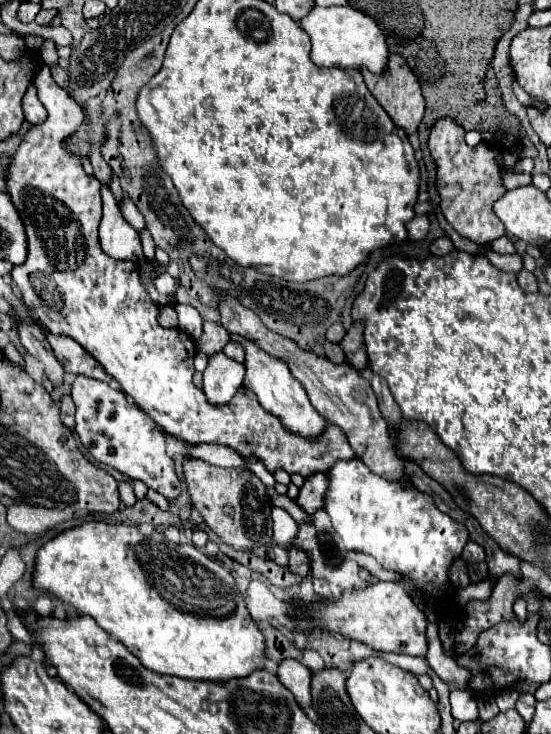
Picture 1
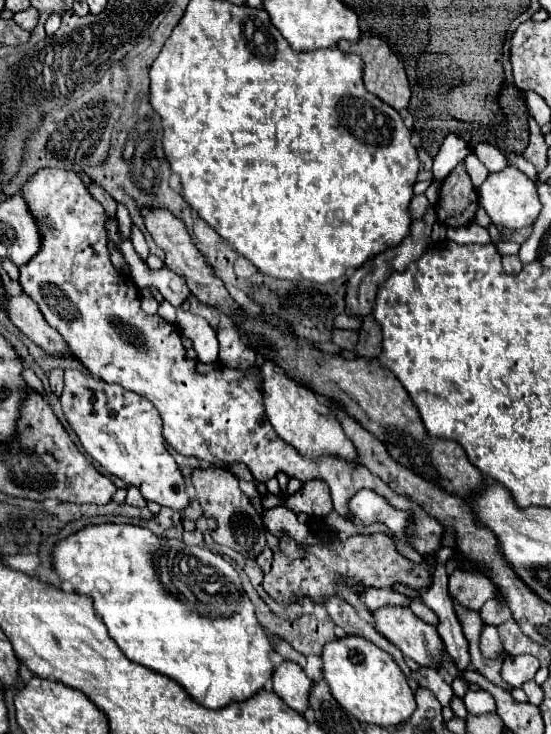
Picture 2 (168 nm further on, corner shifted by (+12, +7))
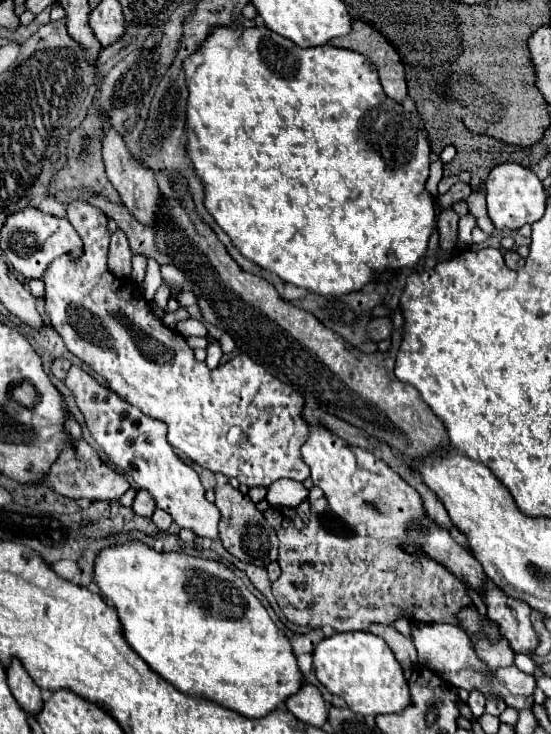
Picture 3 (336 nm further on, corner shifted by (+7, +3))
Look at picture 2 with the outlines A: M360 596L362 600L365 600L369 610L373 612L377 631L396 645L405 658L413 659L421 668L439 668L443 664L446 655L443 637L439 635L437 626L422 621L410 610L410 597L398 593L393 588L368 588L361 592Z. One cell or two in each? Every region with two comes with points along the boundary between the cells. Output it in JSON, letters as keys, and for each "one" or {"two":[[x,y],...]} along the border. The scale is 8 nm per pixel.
{"A":{"two":[[408,608],[401,605],[389,605],[378,608],[373,612]]}}

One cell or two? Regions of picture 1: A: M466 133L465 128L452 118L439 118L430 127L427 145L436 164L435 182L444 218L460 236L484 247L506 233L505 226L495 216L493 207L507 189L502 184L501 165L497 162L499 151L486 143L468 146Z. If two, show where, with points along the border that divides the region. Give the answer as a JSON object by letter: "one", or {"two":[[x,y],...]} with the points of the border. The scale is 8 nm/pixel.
{"A":"one"}

